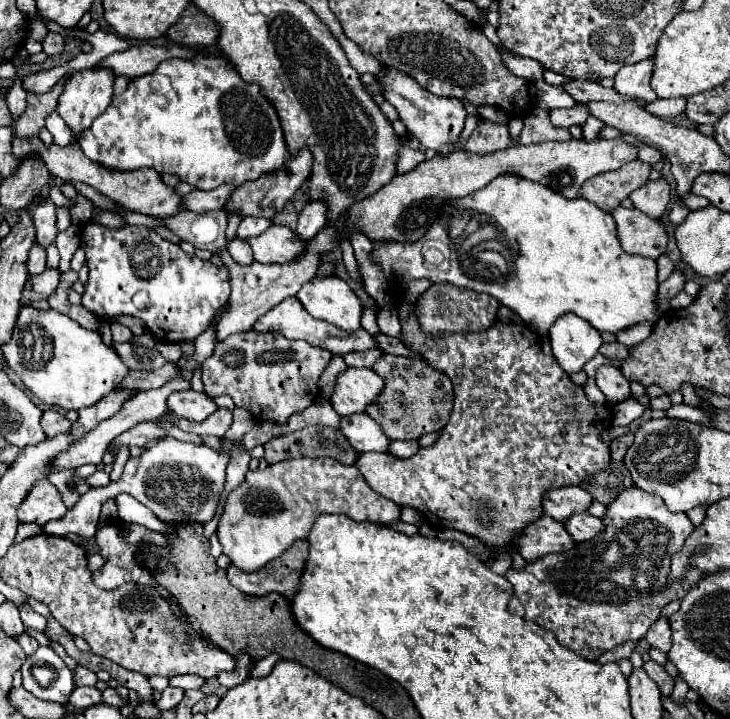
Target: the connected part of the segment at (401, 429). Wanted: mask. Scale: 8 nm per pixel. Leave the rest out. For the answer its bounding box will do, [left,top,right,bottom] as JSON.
[365,354,453,440]

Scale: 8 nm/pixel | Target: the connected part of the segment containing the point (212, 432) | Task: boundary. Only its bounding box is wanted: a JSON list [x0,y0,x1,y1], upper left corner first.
[161,408,231,438]

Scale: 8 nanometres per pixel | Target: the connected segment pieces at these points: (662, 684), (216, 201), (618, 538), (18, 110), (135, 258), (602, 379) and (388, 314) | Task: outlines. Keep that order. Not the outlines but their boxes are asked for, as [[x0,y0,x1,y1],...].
[[643,660,673,698],[183,186,233,212],[507,486,703,660],[5,80,27,122],[81,222,229,342],[595,364,631,404],[377,308,401,338]]

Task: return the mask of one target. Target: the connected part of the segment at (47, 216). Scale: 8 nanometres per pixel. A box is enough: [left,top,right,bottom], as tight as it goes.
[31,200,59,248]

